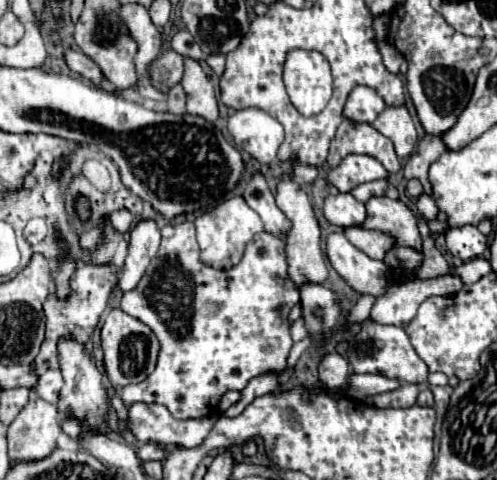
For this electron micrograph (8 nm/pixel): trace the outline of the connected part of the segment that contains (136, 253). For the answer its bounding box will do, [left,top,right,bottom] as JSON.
[119,220,161,292]

